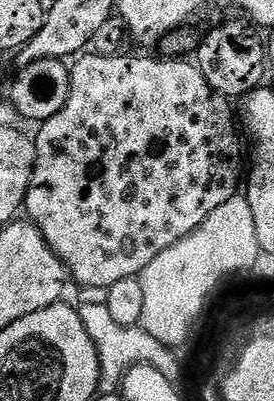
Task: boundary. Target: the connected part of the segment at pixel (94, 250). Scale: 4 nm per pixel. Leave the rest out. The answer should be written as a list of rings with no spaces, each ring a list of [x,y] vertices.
[[[85,52],[72,63],[69,71],[69,94],[65,98],[65,103],[51,116],[51,120],[40,123],[41,130],[35,134],[33,142],[33,175],[29,191],[25,197],[23,207],[28,221],[39,228],[39,232],[55,256],[64,264],[68,277],[73,278],[81,286],[90,286],[93,290],[104,292],[111,284],[116,284],[119,280],[136,278],[171,244],[183,240],[219,204],[227,204],[238,193],[237,173],[241,166],[237,163],[237,153],[240,152],[243,138],[239,133],[239,122],[235,117],[235,110],[231,107],[230,99],[225,95],[215,92],[211,84],[203,76],[203,72],[192,61],[185,58],[170,58],[168,56],[156,56],[157,58],[128,58],[125,54],[89,54]]]

